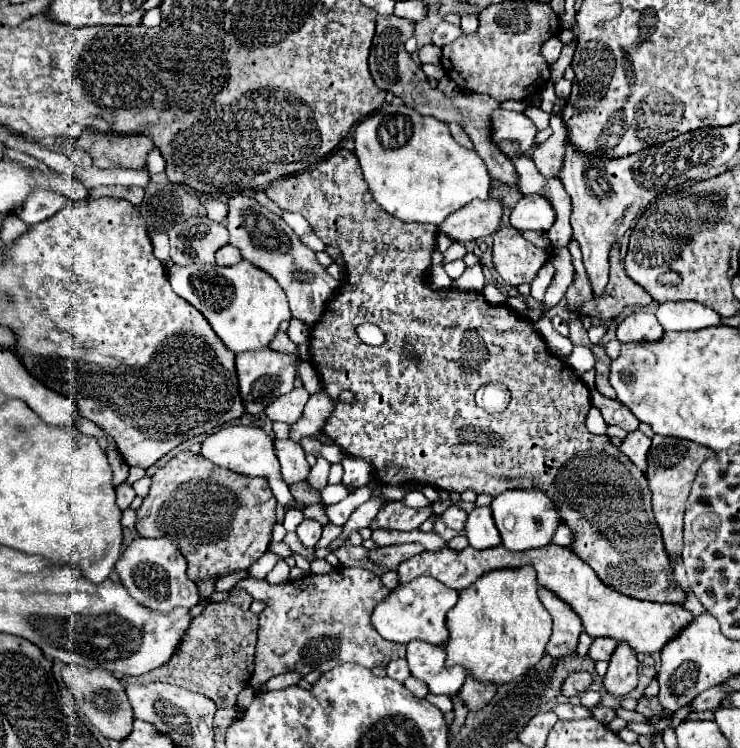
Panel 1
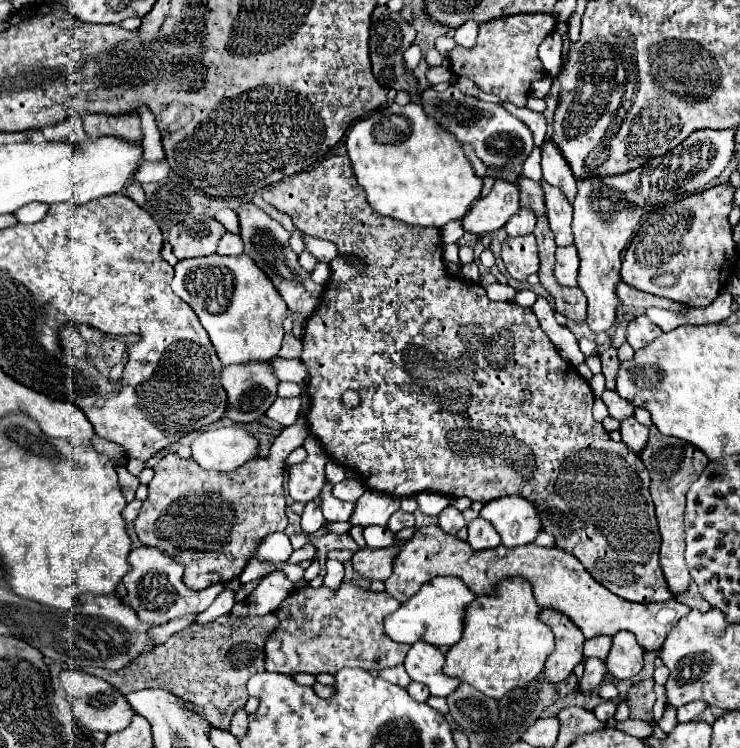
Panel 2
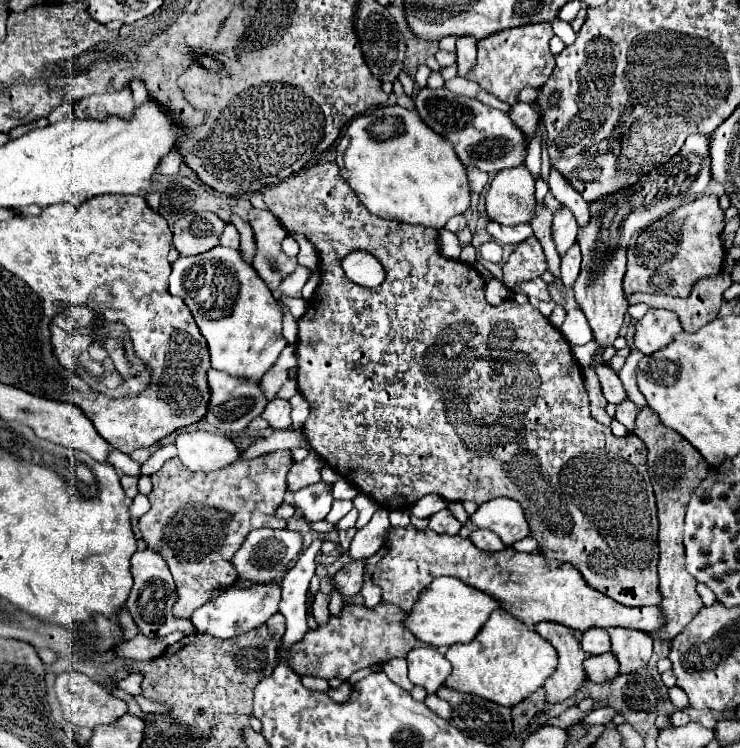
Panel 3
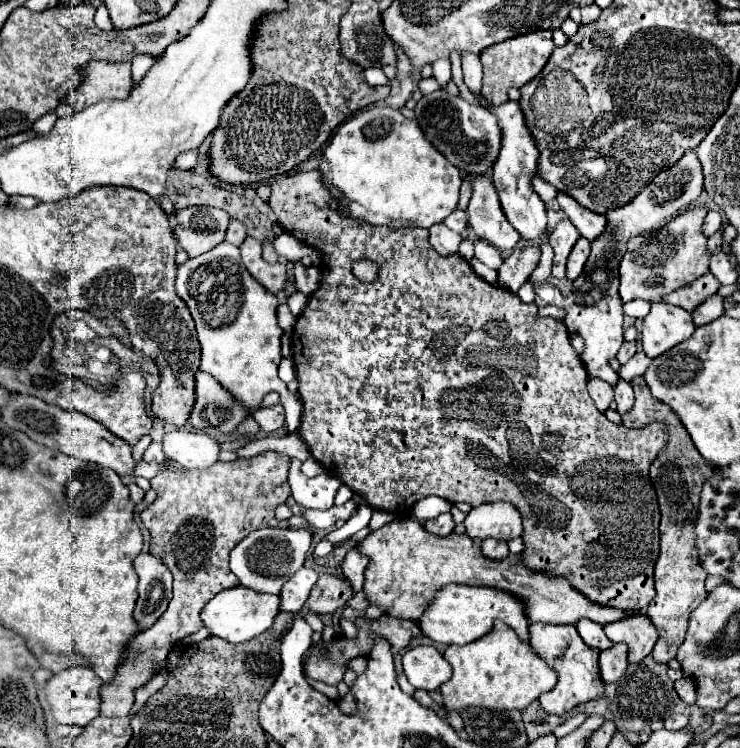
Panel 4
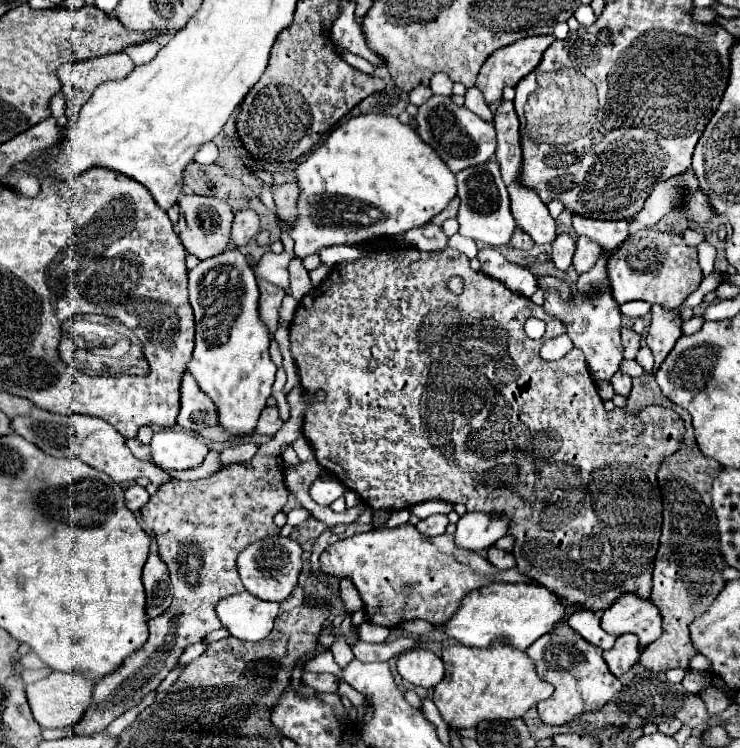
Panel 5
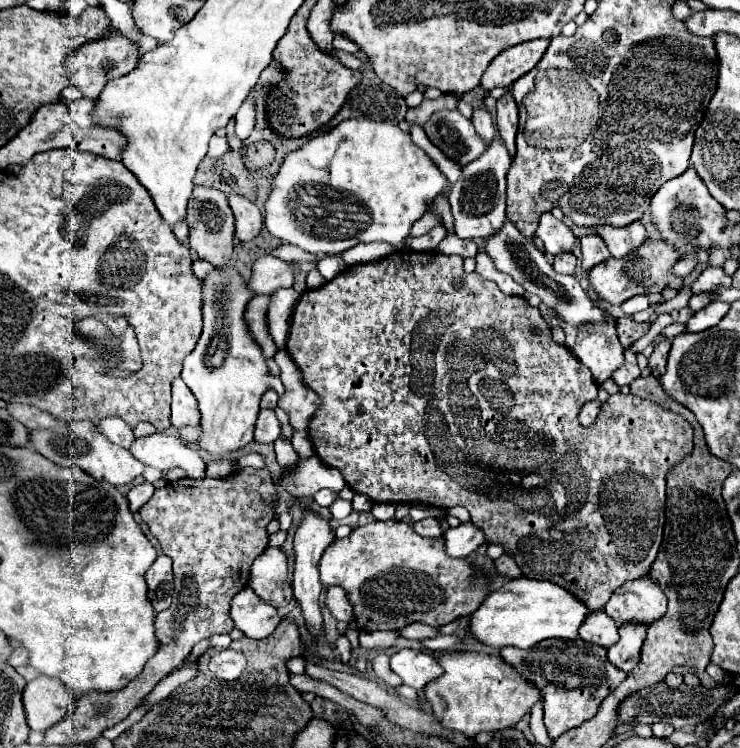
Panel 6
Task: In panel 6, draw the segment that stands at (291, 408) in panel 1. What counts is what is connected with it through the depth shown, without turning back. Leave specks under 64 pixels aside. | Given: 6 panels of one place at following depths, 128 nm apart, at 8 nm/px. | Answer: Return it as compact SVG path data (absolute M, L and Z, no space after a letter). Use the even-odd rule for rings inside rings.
M260 410L254 440L260 444L272 444L280 436L280 422L274 414L274 410Z

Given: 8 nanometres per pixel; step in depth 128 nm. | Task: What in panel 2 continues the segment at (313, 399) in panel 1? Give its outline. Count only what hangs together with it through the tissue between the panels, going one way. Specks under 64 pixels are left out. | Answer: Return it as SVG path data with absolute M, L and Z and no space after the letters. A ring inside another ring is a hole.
M302 414L298 418L298 424L284 428L284 432L276 438L276 442L270 446L270 454L266 458L256 456L254 460L248 460L244 466L240 466L234 472L212 472L198 468L196 462L190 458L184 460L174 452L168 452L156 466L154 466L154 478L148 484L148 498L134 522L136 534L144 546L158 548L162 554L170 556L174 562L184 566L184 584L192 590L204 590L210 584L216 582L230 582L236 580L244 566L248 564L256 544L272 532L282 532L288 524L286 518L286 500L284 500L284 470L286 470L286 456L304 444L304 438L308 436L308 424L306 416Z

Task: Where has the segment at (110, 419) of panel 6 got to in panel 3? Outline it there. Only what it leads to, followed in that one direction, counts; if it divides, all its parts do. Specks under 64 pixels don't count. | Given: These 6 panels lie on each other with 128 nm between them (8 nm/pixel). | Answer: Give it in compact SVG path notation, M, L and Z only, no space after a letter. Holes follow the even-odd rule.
M168 444L166 446L160 446L156 452L152 452L150 454L150 458L142 464L142 474L146 474L146 476L150 476L152 472L156 472L168 458L172 458L172 456L176 456L176 448L174 445Z

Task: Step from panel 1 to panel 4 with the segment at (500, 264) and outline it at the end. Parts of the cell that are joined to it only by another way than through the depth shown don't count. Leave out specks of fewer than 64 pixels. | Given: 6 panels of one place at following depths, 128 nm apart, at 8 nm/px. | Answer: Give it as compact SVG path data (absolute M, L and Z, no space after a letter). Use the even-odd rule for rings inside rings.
M522 246L516 248L498 270L500 286L508 288L510 292L518 292L520 286L530 278L532 270L540 262L540 248L538 246Z

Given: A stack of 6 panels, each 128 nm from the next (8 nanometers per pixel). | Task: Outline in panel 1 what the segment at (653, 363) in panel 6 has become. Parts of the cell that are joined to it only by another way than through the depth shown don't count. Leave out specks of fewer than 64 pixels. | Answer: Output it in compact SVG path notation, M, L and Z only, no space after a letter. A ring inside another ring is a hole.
M632 312L618 324L618 340L622 344L628 342L654 342L660 340L664 330L660 328L660 322L650 312Z

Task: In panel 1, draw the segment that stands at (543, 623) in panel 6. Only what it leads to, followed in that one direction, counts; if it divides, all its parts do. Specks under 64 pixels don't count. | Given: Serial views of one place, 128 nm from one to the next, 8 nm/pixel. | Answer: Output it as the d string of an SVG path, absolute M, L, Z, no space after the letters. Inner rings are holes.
M420 576L408 584L402 584L398 590L392 590L388 600L378 604L372 612L372 624L378 634L390 642L408 644L410 640L424 640L428 644L444 644L448 640L446 614L458 602L458 592L448 588L436 578Z

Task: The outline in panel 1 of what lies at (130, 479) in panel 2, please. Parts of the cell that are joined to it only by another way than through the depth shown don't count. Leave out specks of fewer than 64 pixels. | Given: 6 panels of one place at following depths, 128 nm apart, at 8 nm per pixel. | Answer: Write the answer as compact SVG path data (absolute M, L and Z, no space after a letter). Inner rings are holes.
M122 482L118 488L116 488L116 504L122 508L122 510L126 510L130 504L132 504L132 500L134 500L134 488L128 484L128 482Z

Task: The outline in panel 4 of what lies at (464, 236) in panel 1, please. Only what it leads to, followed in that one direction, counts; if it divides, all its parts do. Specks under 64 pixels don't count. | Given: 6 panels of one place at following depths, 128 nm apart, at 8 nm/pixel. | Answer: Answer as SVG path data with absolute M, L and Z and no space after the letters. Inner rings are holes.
M504 102L500 106L485 107L488 112L492 112L498 118L498 126L502 132L502 146L500 154L492 166L492 180L500 192L500 204L504 208L504 214L508 222L522 234L524 240L538 240L546 234L546 224L548 224L548 214L546 206L532 188L532 178L536 172L536 146L532 144L532 136L524 124L522 110L518 102Z

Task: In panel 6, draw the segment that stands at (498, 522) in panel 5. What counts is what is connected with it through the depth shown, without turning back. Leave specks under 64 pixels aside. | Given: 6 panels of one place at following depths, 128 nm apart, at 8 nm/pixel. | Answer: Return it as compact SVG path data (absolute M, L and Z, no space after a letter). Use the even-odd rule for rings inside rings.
M472 522L460 524L458 528L448 528L444 534L446 554L450 558L466 558L470 556L480 544L484 544L484 536Z

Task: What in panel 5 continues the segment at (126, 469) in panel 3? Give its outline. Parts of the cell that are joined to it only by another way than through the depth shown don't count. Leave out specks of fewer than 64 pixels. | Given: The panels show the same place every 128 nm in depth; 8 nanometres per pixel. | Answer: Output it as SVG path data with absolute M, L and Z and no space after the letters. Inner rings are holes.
M211 450L206 456L204 462L196 468L183 471L166 470L166 472L168 472L173 479L194 481L211 476L220 470L220 468L220 453Z

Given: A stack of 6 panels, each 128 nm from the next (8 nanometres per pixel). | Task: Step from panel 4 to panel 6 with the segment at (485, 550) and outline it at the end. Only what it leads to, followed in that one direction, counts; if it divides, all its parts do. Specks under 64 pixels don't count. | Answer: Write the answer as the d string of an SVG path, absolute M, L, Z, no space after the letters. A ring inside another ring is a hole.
M500 556L498 560L494 560L494 566L496 566L496 572L508 580L514 580L514 578L520 578L522 572L518 568L518 564L510 558L510 556Z

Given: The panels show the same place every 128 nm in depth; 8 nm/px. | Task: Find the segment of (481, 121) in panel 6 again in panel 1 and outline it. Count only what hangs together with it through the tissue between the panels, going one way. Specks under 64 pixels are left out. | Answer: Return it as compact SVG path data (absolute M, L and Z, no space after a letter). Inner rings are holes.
M464 14L460 28L462 28L462 34L474 34L478 28L478 14Z

